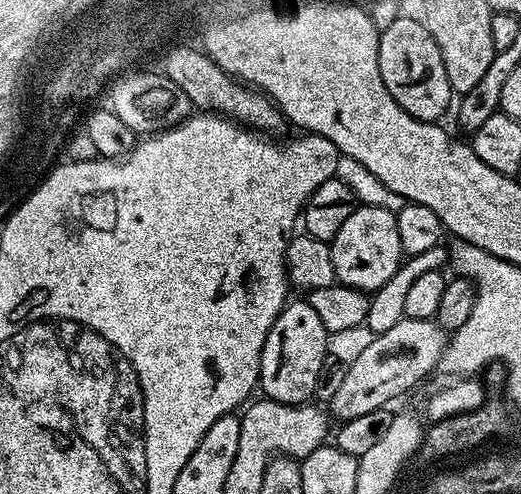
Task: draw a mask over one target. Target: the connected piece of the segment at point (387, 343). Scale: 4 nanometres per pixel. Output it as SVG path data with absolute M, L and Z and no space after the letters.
M402 318L399 323L392 325L392 329L388 329L388 333L376 335L360 357L346 364L340 390L336 397L328 400L329 414L333 418L335 415L338 421L345 421L364 413L383 410L390 405L386 403L412 390L433 367L441 364L447 342L447 332L434 319Z

